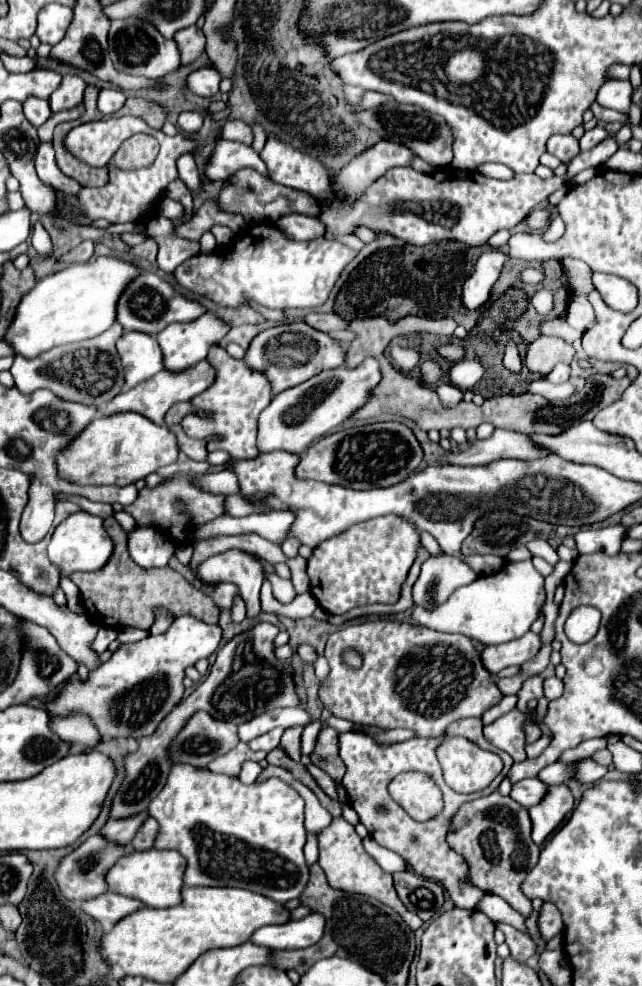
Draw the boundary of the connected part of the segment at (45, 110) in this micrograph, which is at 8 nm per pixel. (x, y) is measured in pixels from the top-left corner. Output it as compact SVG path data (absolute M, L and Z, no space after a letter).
M29 98L29 100L23 104L23 110L25 110L27 120L29 120L35 128L39 128L39 126L51 116L49 102L47 102L47 100L39 100L39 98Z

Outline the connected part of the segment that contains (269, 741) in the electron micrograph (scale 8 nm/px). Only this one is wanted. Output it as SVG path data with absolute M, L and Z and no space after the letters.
M269 730L267 734L255 738L249 742L249 748L251 750L263 750L263 752L271 752L279 746L279 740L281 740L281 734L283 730Z

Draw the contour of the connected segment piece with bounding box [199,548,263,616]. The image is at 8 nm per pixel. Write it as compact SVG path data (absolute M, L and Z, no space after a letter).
M231 548L219 556L205 560L199 568L199 576L207 582L227 580L237 584L247 604L247 616L257 616L261 612L259 590L263 584L263 566L253 554Z

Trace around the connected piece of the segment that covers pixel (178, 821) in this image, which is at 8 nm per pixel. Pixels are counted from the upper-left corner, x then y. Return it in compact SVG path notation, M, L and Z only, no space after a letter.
M191 764L173 766L165 788L149 804L149 814L159 820L159 838L155 848L177 850L187 858L187 886L233 886L245 888L277 902L299 898L309 882L309 866L303 856L303 798L279 778L269 778L263 784L241 784L237 776L213 774L207 768Z

